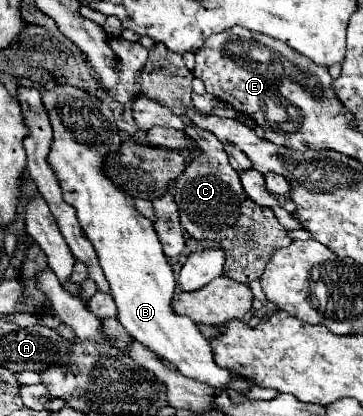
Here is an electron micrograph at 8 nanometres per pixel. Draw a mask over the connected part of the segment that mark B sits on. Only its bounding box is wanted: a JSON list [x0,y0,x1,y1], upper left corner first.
[43,84,251,396]

